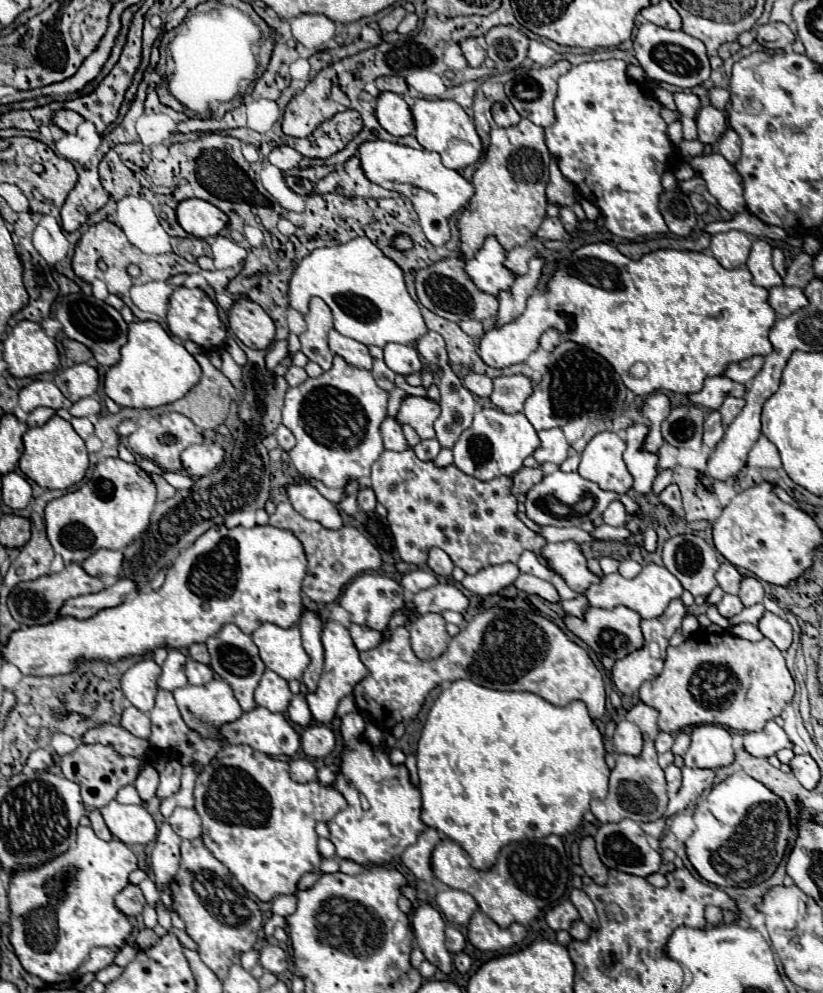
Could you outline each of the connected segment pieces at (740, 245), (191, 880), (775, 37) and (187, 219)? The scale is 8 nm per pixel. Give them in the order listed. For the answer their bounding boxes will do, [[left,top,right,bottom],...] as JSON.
[[710,231,752,269],[170,839,262,977],[756,23,794,49],[176,199,228,239]]

